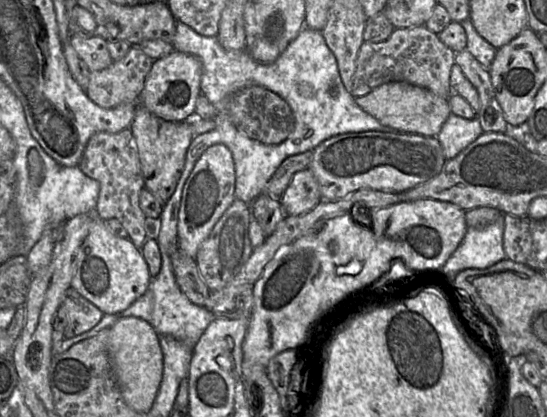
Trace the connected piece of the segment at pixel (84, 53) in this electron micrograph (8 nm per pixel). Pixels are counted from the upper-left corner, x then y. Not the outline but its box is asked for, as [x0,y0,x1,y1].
[70,34,113,72]

